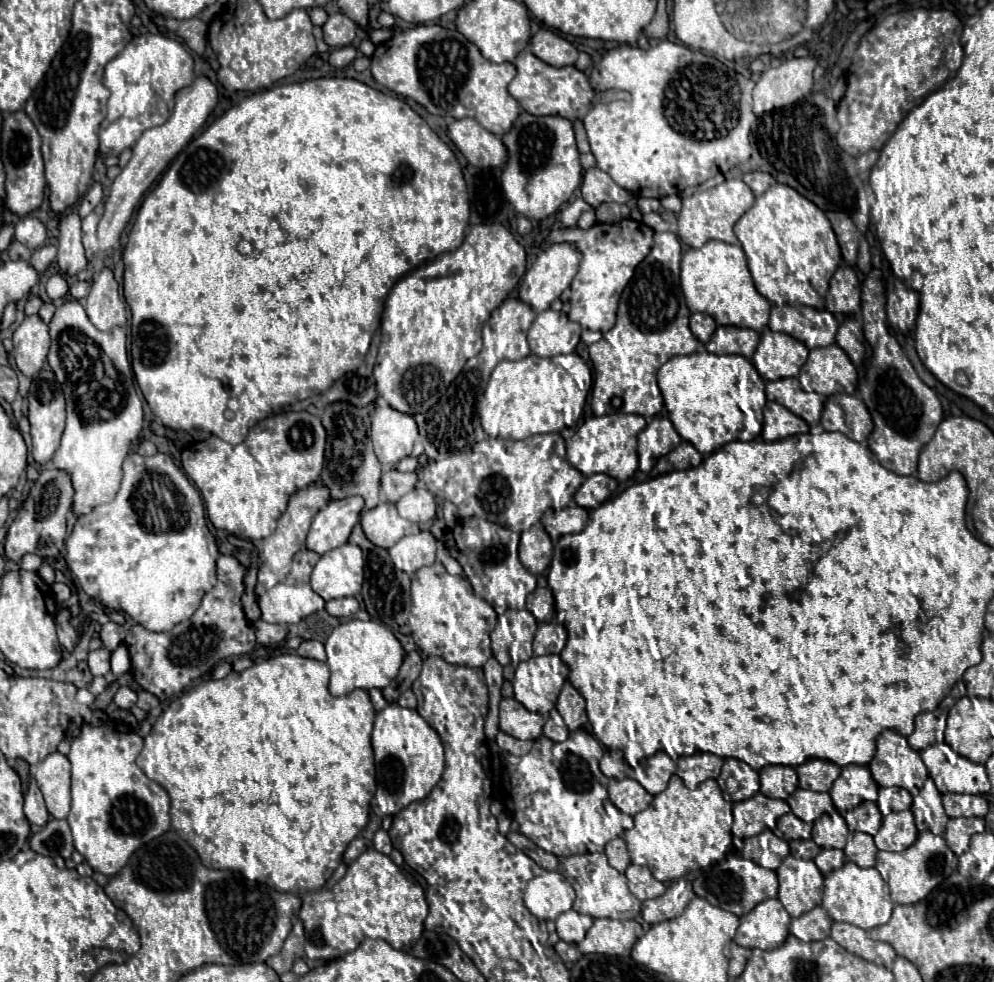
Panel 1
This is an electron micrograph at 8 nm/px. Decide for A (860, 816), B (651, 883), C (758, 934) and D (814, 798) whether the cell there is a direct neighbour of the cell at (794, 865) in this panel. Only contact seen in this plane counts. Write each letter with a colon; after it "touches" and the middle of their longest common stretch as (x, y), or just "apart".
A: apart
B: apart
C: touches (784, 907)
D: apart

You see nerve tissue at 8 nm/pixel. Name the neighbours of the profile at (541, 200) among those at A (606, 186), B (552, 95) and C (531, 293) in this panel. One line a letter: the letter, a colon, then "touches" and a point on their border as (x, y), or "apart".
A: touches (580, 181)
B: touches (546, 115)
C: apart

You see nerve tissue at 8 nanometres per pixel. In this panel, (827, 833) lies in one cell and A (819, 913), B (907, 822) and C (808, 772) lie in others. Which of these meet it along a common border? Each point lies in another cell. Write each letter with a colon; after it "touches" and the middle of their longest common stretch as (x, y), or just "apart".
A: apart
B: apart
C: apart

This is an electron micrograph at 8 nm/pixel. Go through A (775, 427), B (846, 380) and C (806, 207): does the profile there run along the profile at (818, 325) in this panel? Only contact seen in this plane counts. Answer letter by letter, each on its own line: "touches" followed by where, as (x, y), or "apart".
A: apart
B: touches (823, 346)
C: touches (798, 305)

